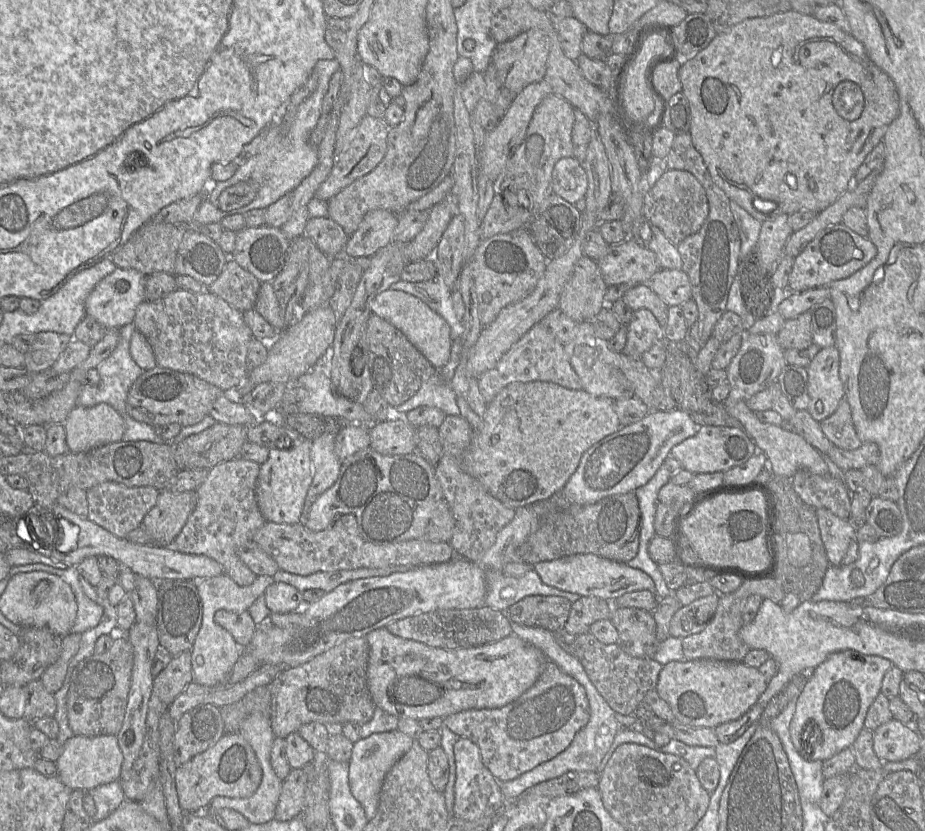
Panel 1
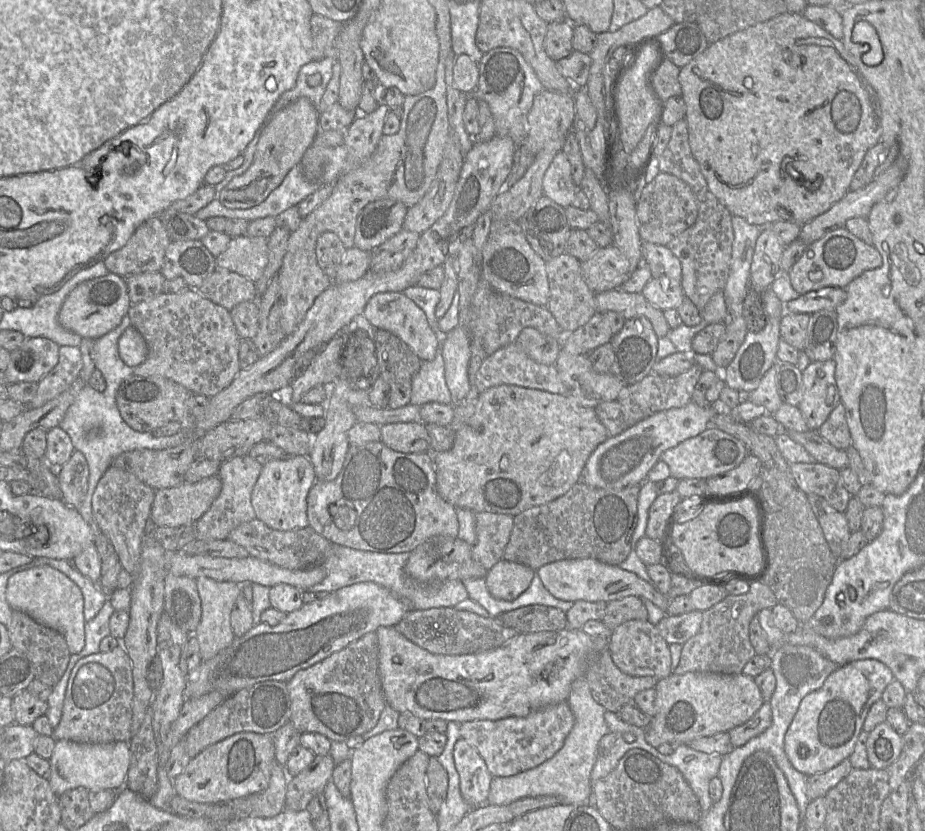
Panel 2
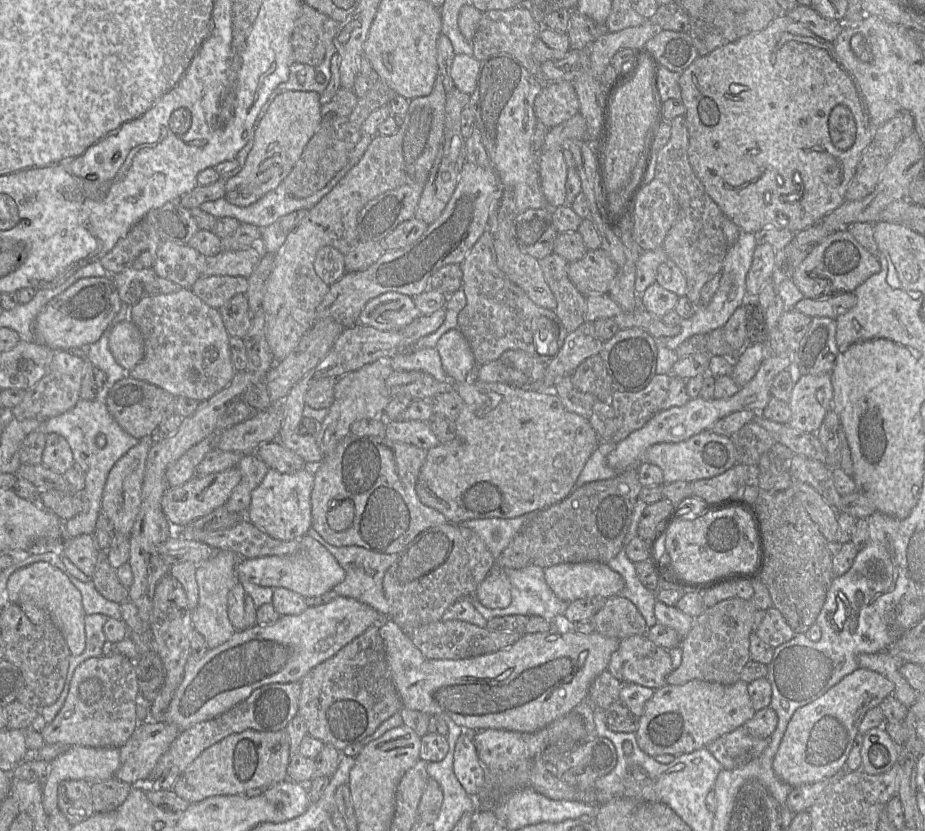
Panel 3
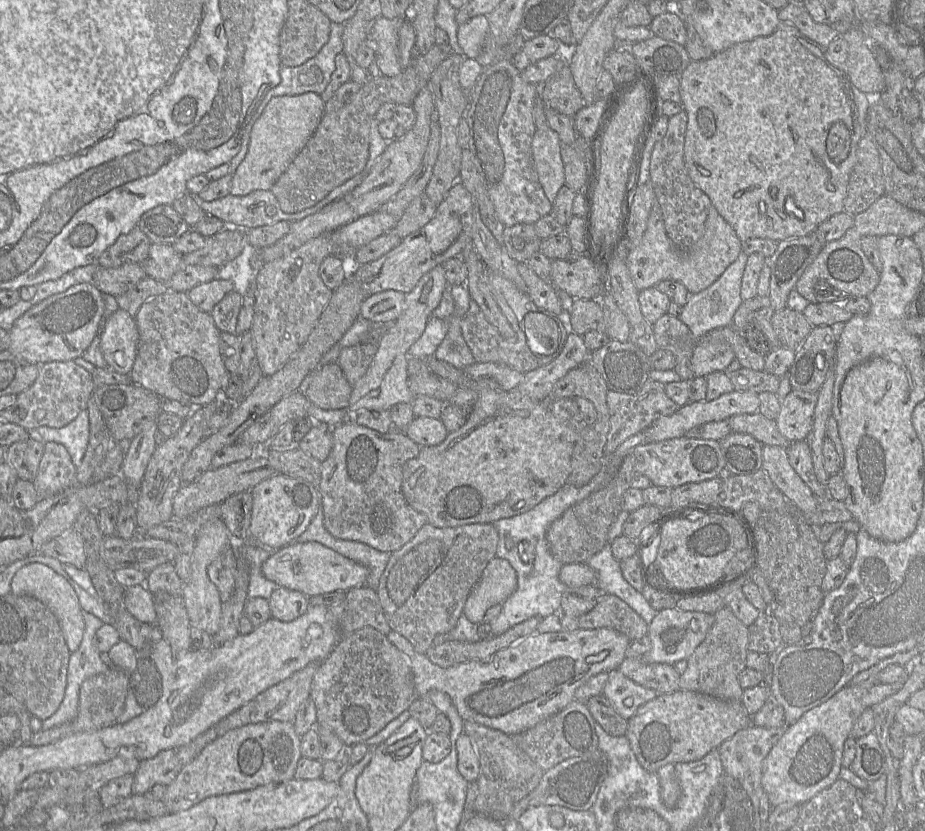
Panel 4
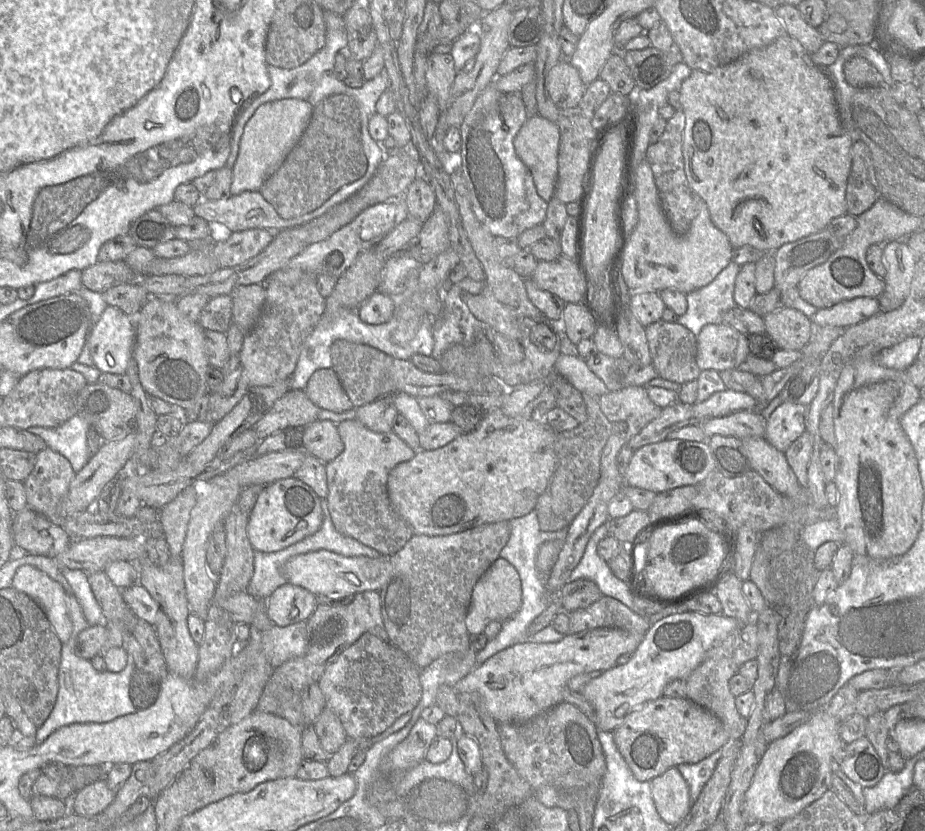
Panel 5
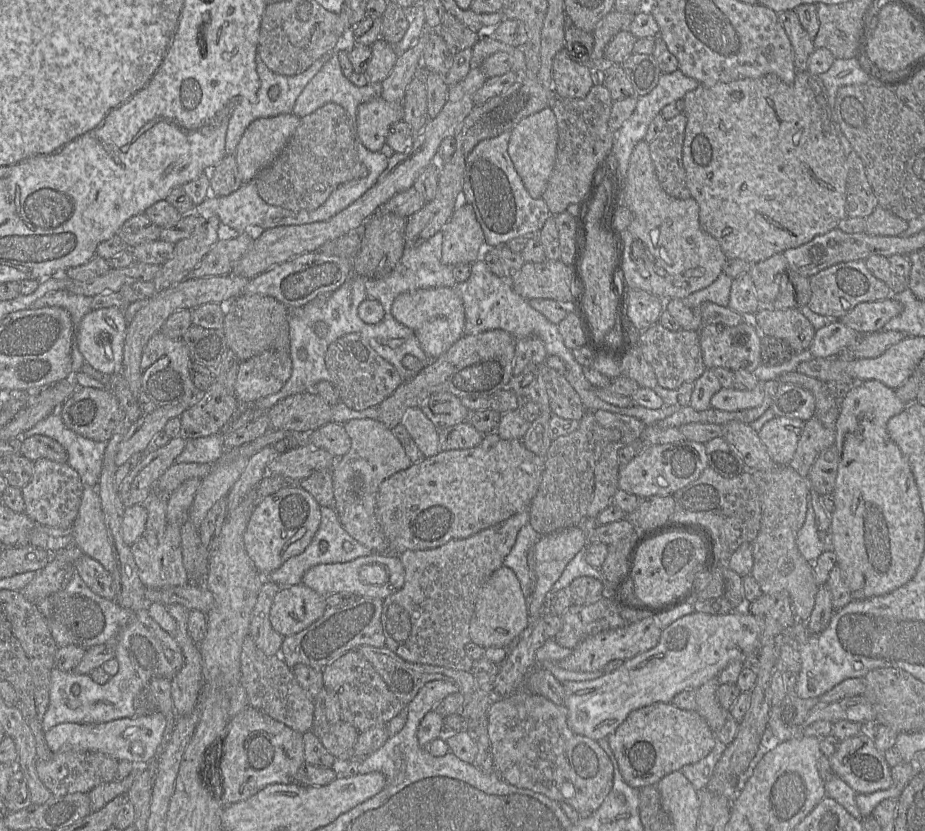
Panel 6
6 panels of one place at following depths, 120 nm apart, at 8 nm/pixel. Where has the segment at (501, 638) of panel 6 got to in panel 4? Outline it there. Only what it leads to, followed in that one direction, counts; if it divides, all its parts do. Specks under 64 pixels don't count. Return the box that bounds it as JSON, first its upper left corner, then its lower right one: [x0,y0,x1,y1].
[463,557,517,624]

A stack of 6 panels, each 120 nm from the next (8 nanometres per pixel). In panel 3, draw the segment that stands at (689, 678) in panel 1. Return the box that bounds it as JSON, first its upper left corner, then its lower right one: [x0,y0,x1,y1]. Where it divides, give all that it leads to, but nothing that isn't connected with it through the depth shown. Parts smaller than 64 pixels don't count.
[635,680,755,757]

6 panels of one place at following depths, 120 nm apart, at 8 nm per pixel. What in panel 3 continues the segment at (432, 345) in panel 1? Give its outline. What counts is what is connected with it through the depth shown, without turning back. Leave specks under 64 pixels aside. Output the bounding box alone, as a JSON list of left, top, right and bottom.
[359,292,420,331]

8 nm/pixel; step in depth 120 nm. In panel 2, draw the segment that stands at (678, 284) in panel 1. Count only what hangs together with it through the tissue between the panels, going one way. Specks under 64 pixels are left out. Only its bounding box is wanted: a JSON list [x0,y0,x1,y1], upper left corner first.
[642,277,685,311]

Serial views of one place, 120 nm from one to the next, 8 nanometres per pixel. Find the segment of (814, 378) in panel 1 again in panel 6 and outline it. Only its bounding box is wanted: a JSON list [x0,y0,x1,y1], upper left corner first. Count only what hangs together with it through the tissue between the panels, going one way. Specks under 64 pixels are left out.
[758,416,805,466]

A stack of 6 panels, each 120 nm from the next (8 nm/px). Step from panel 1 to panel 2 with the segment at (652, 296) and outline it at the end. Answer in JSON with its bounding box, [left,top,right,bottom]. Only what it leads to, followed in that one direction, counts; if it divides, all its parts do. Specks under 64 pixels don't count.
[595,289,670,338]

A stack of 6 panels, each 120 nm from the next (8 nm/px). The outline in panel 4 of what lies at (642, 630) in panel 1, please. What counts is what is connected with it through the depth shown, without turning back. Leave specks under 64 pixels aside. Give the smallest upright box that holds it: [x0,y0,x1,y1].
[617,657,680,694]

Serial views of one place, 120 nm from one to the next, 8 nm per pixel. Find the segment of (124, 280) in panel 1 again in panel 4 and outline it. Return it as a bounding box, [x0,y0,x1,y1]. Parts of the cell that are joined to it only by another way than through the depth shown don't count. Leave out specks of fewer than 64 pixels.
[8,283,104,364]

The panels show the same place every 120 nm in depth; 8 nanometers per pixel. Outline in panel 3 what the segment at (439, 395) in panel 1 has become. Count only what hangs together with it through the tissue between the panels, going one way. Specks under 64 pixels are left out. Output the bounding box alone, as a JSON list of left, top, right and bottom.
[389,348,448,382]

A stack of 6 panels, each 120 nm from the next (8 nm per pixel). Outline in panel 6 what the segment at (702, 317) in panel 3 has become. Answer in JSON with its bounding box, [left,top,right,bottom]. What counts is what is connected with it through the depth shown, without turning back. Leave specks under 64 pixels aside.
[682,272,732,323]

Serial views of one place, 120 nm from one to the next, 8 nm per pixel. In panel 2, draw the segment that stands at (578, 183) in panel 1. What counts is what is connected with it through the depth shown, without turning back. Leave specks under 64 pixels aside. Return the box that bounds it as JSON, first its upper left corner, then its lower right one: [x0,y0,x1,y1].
[543,151,577,207]

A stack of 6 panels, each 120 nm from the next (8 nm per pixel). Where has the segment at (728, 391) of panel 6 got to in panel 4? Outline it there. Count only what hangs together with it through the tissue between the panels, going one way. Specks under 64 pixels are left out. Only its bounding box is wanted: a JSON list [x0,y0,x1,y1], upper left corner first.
[644,391,760,442]

